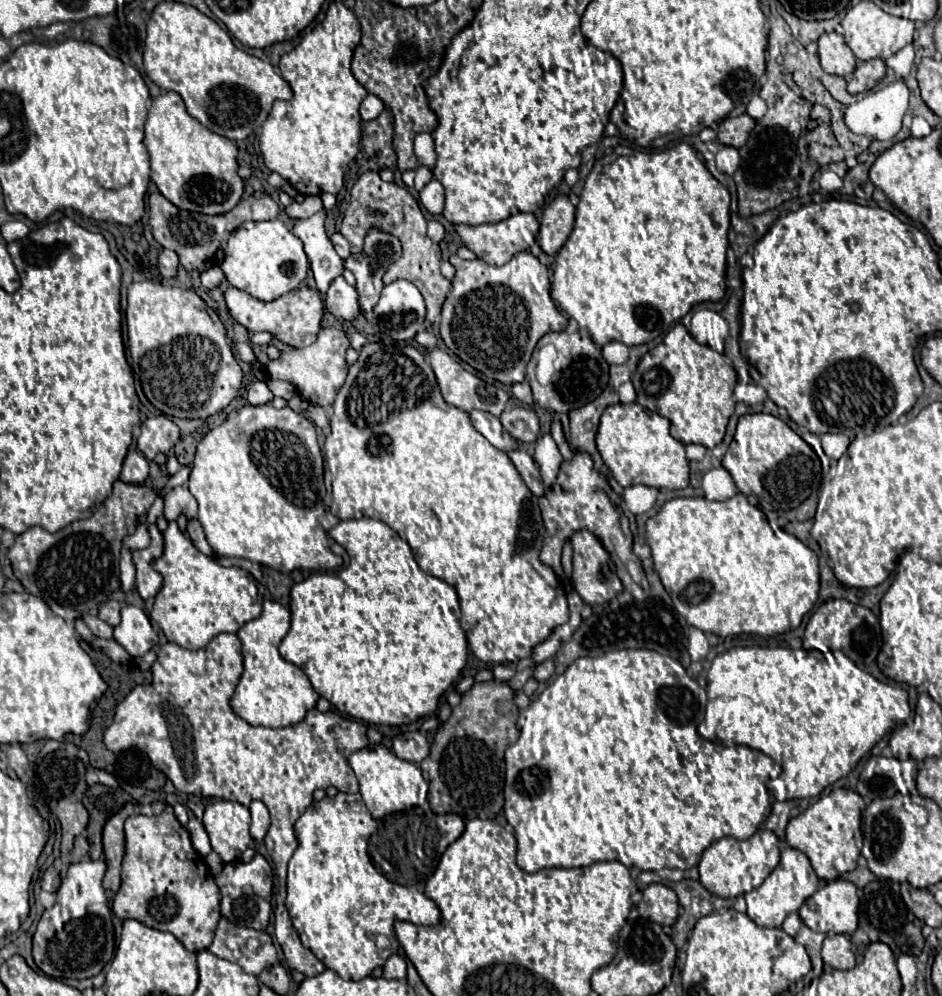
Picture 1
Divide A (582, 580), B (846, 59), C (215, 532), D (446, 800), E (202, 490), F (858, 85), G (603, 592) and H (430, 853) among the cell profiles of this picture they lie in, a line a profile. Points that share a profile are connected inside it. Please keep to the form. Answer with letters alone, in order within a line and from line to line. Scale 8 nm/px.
A G
B
C E
D
F
H

